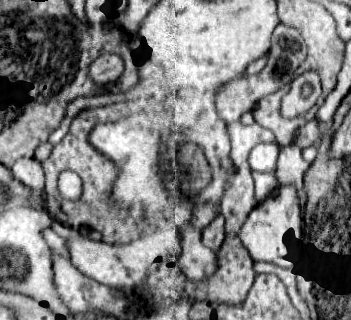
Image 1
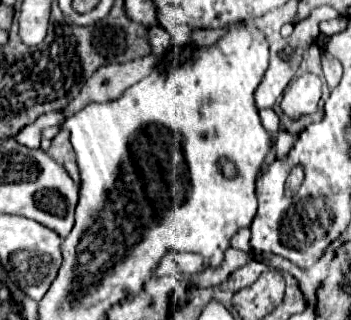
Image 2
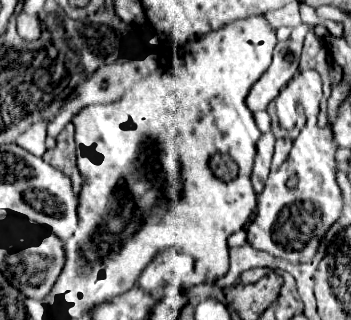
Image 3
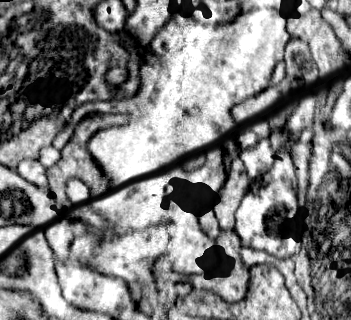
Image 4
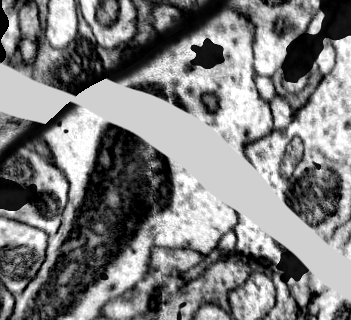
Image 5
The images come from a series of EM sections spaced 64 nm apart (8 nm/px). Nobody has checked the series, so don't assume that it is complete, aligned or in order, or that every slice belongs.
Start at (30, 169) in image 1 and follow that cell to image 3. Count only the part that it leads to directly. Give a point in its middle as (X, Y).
(34, 140)

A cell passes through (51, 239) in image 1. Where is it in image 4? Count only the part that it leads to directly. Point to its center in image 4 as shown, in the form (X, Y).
(60, 234)

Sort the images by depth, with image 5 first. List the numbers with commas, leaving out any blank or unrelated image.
5, 2, 3, 4, 1

